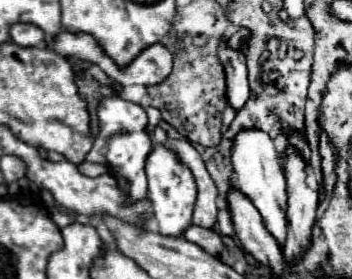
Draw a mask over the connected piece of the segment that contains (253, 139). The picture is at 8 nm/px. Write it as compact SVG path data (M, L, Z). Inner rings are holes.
M250 129L242 131L234 139L232 149L232 167L234 167L234 187L242 191L254 207L260 211L266 229L272 233L272 237L278 243L286 241L286 209L288 209L288 191L286 191L286 179L284 179L284 167L280 167L280 153L274 147L274 141L268 137L268 133Z

